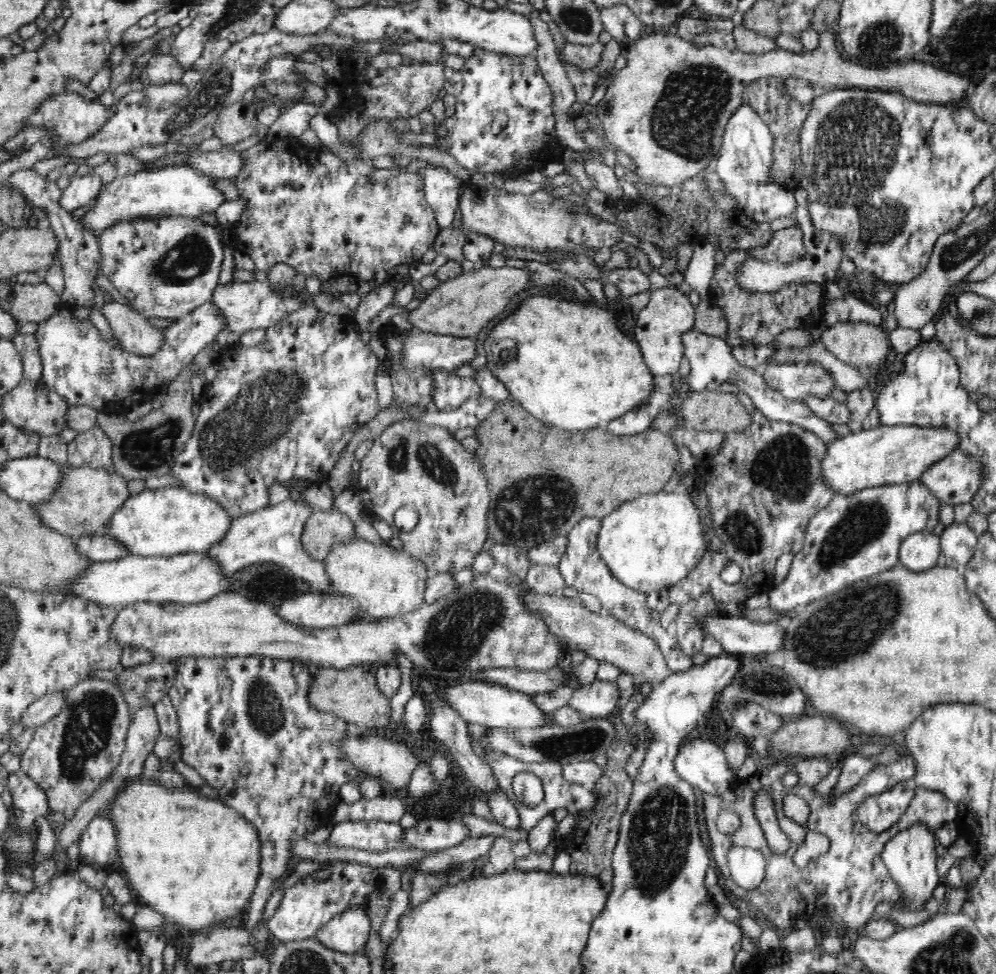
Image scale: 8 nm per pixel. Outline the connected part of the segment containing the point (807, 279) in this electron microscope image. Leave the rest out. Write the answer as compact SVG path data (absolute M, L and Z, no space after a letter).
M800 186L793 192L797 198L796 218L799 221L799 227L803 230L804 256L802 259L792 263L784 263L778 260L762 260L754 257L746 258L734 272L736 273L734 279L736 279L738 287L742 291L746 291L746 293L770 293L770 295L773 295L790 285L796 285L796 287L800 285L822 285L824 287L828 282L835 281L840 262L845 257L843 254L843 242L837 234L814 229L810 218L806 216L804 208L807 193Z

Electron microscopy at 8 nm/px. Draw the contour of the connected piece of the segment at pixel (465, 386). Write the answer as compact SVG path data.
M438 369L430 374L432 379L430 405L436 410L452 411L462 405L464 400L481 393L472 378L463 378L446 369Z

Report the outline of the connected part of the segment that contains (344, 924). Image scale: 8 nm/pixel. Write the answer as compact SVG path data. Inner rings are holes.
M354 905L331 917L318 930L315 938L338 952L362 953L370 930L370 919L365 906Z

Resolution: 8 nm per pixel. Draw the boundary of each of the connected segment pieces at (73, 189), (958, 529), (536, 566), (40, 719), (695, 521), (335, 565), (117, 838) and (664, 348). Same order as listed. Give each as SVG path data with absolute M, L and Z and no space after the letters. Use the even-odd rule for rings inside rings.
M92 171L85 175L73 176L68 187L62 190L60 204L64 210L71 213L80 206L91 204L99 196L104 186L101 177Z
M952 524L942 534L940 542L945 564L952 568L962 569L972 558L978 538L968 526Z
M529 562L522 584L540 594L557 594L566 587L558 565Z
M61 691L46 693L28 705L28 708L22 712L18 722L22 722L22 726L25 726L25 728L39 727L46 724L53 716L56 716L62 710L63 705L64 699L62 699Z
M689 491L643 493L618 505L601 520L595 546L610 574L632 590L648 595L680 582L709 542L702 526L703 514L692 502Z
M354 536L348 541L335 542L330 546L330 552L323 557L323 574L330 579L335 592L350 598L356 608L368 612L376 620L393 619L395 616L402 616L415 611L423 603L426 580L431 571L424 566L420 559L410 556L408 552L398 545L372 544L366 540L360 540Z
M141 773L138 776L127 777L118 786L118 792L111 798L112 806L106 819L110 819L110 827L114 829L115 854L120 856L120 866L123 879L131 888L136 901L150 906L156 912L162 914L169 922L176 923L179 928L188 932L208 930L212 926L219 926L224 920L233 917L240 917L245 906L253 896L257 879L259 876L258 866L258 833L254 830L246 819L238 814L232 807L226 806L221 800L213 800L210 797L200 795L196 788L192 788L188 783L183 788L166 788L160 786L155 774Z
M666 287L650 292L648 305L642 310L635 310L636 327L634 341L640 347L642 360L648 365L652 376L662 374L677 374L684 347L680 341L680 332L695 326L695 308L690 303L688 295L680 292L680 287Z

